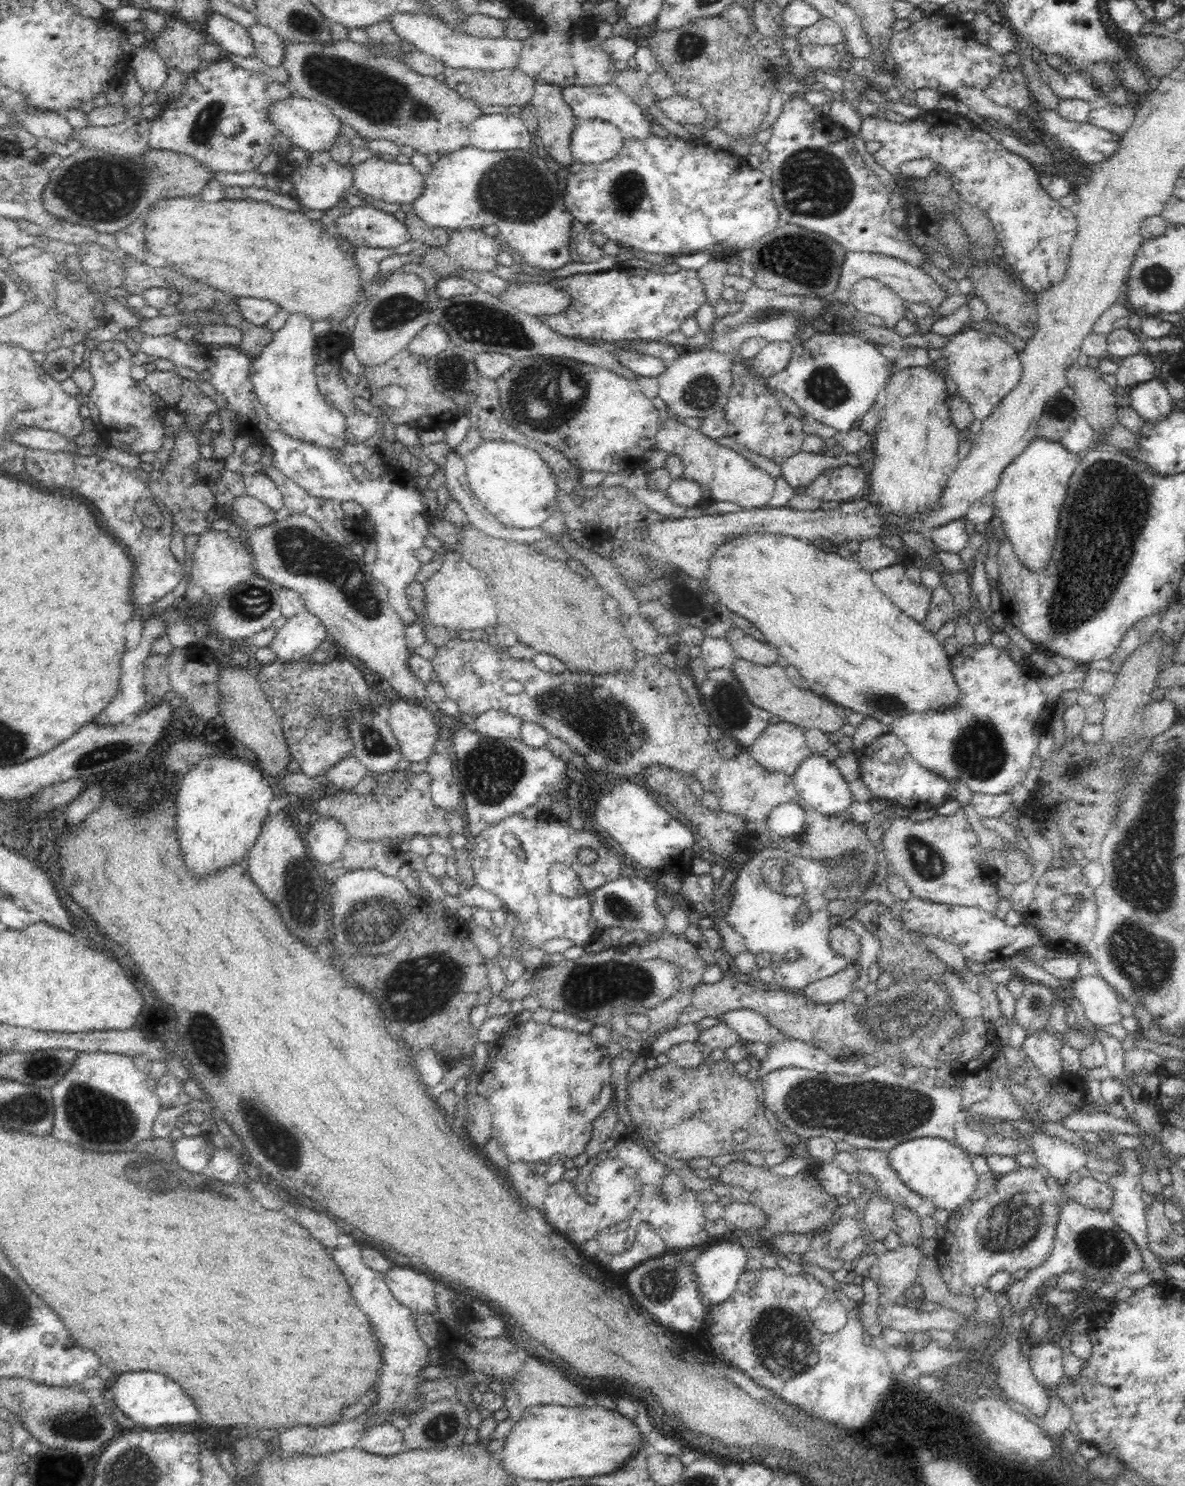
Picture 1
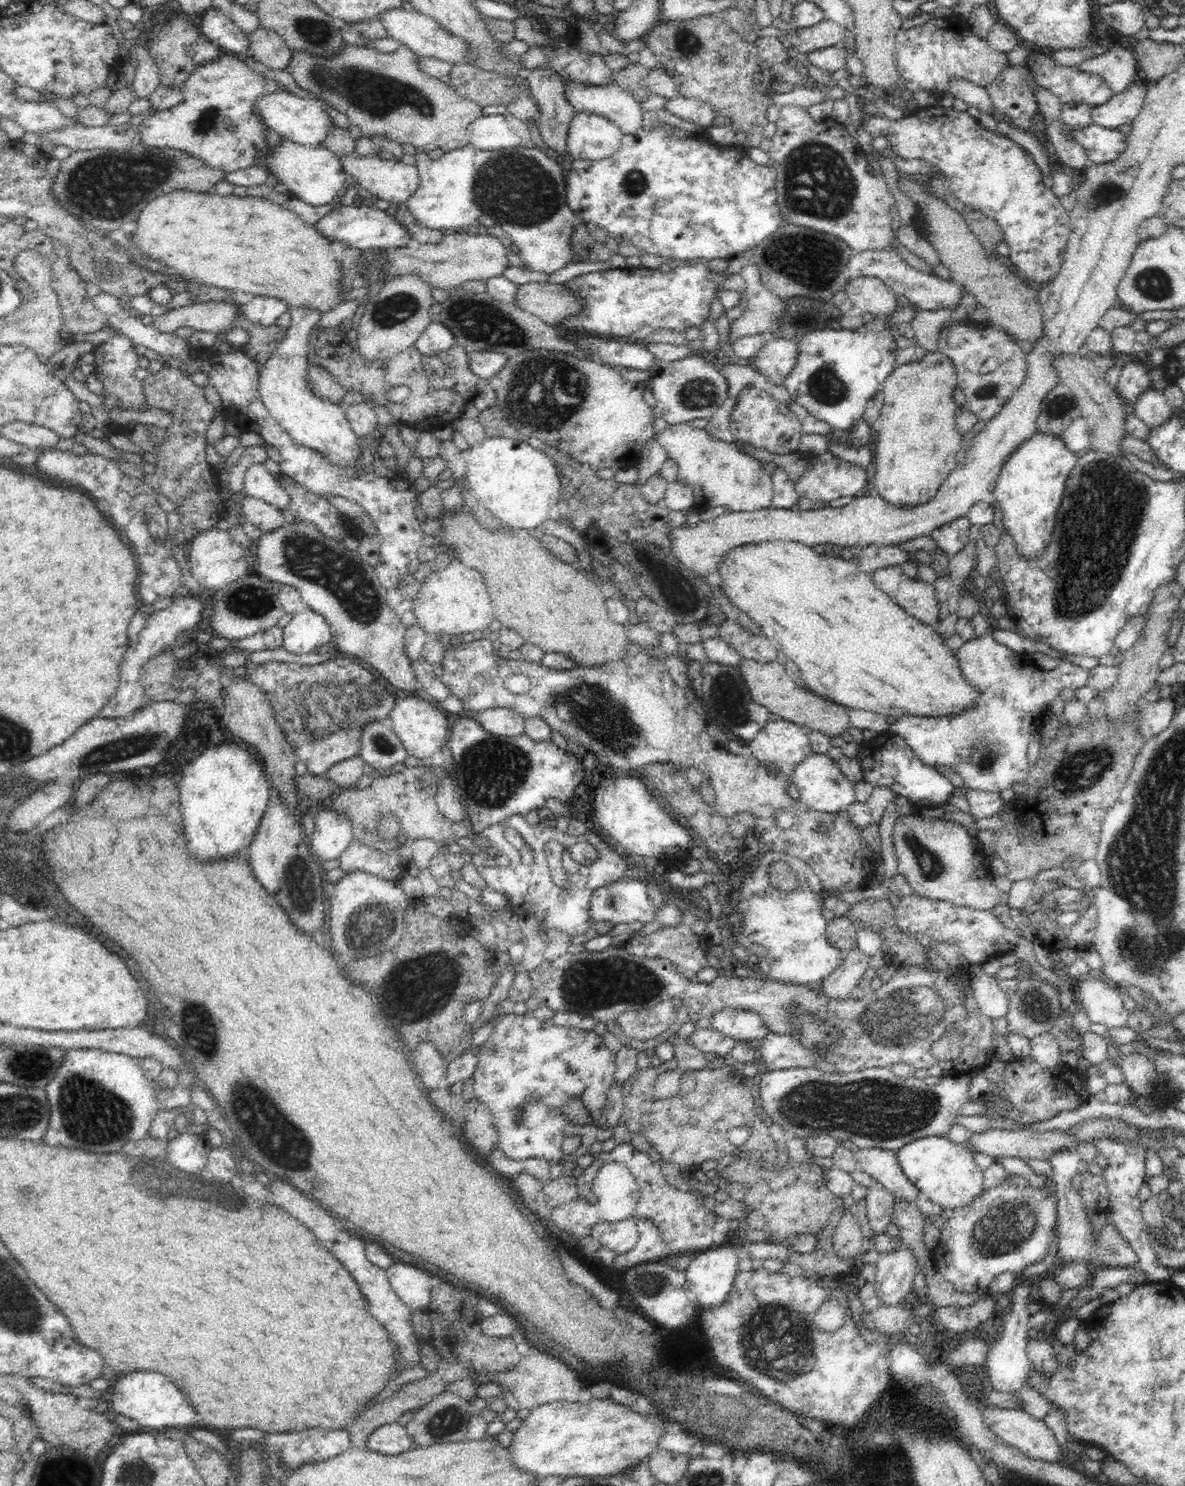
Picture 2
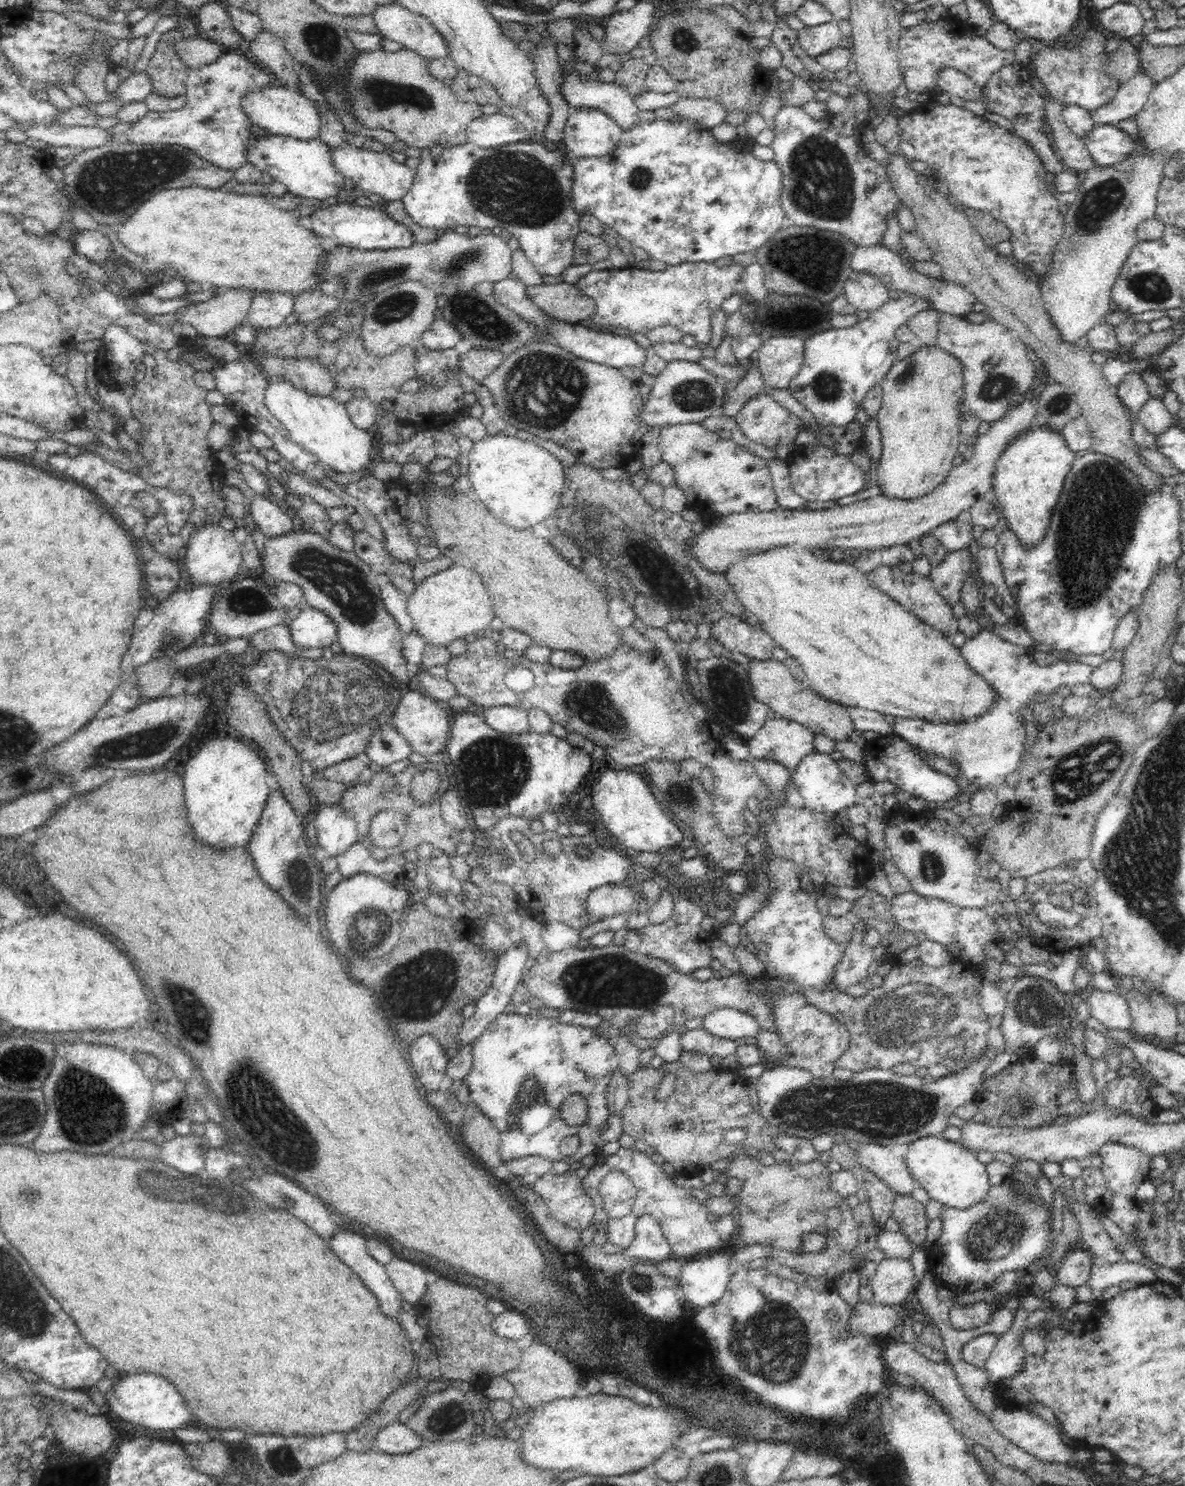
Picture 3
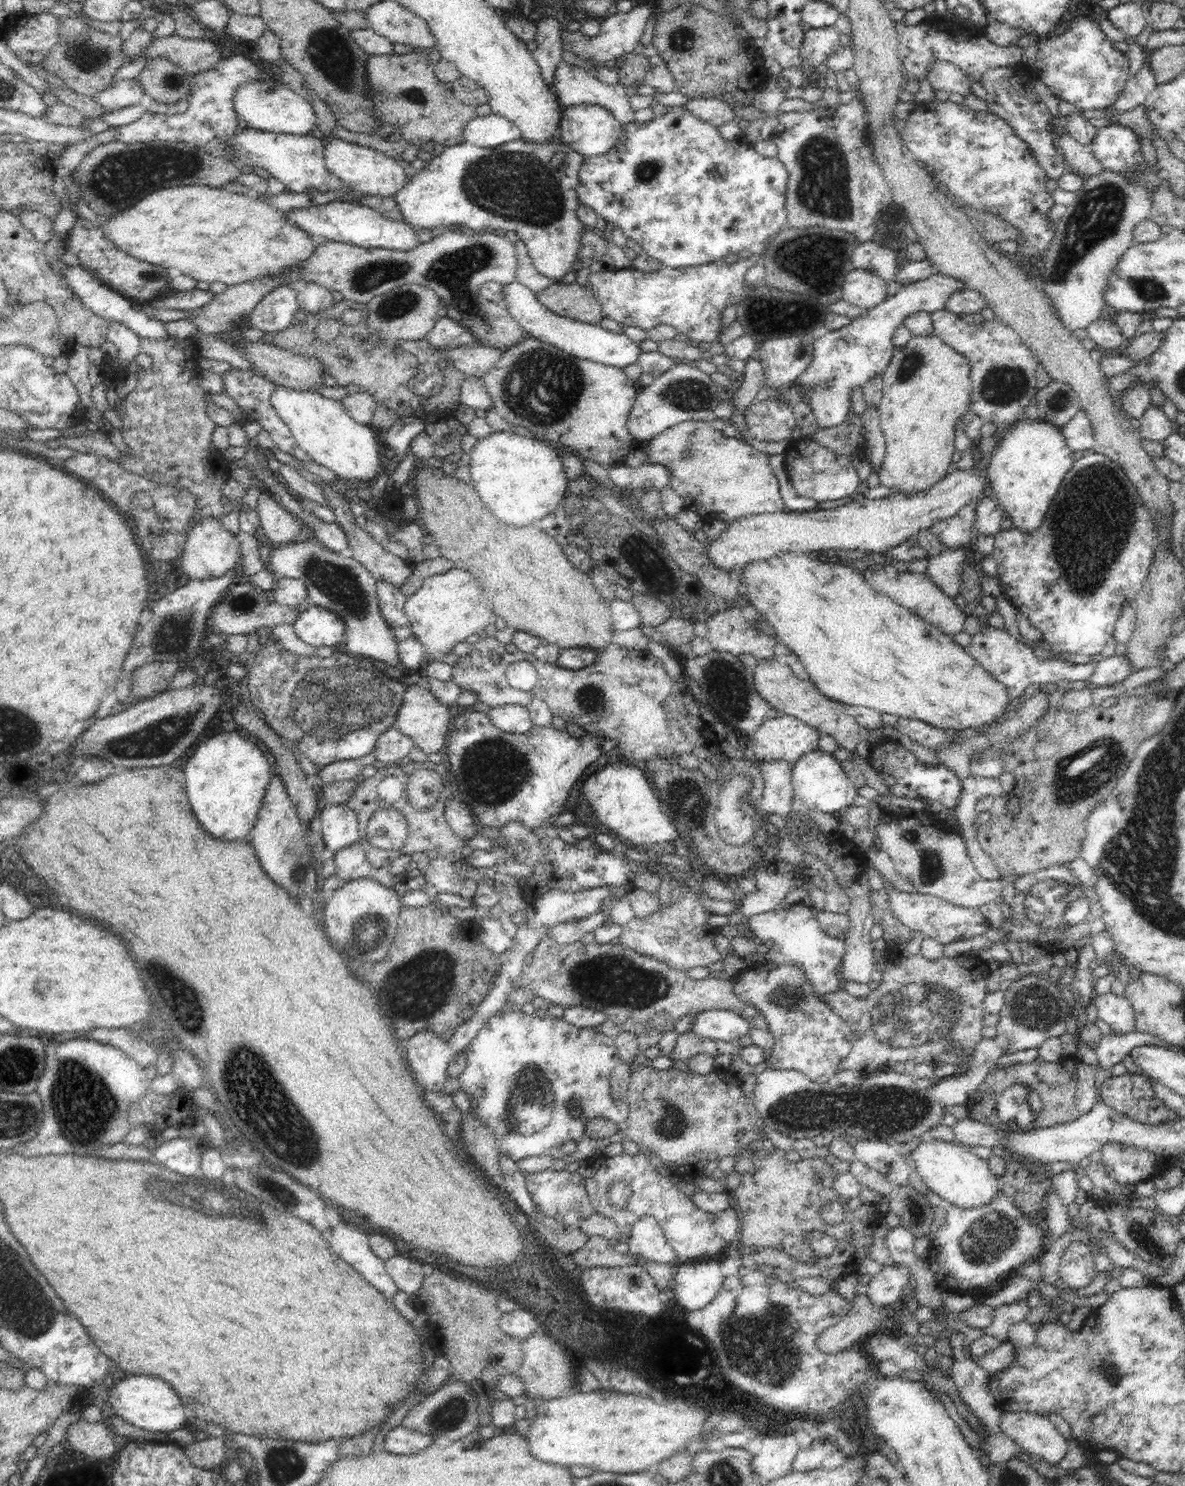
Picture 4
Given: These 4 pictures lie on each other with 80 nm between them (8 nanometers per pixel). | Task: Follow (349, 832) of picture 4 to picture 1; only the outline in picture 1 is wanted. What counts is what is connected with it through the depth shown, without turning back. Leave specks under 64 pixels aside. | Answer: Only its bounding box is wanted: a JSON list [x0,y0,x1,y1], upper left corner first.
[305,817,350,868]

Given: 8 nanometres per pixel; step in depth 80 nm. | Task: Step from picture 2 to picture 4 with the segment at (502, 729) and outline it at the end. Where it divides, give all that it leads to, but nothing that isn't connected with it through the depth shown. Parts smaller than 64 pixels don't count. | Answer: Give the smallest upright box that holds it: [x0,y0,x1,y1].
[488,704,533,734]

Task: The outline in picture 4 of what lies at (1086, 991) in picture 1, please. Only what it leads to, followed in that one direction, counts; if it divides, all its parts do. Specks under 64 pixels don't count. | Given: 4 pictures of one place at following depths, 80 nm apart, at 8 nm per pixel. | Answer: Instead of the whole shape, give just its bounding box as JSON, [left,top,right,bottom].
[1093,992,1135,1034]

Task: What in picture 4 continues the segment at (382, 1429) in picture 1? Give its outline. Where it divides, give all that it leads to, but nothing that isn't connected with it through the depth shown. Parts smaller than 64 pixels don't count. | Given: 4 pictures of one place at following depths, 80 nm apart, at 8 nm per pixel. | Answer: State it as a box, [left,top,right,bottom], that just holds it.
[383,1426,436,1455]

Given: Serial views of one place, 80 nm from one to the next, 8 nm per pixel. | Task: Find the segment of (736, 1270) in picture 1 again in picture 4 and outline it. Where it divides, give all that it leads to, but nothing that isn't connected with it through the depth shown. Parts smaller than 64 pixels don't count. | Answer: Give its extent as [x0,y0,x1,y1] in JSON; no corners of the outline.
[671,1256,725,1312]

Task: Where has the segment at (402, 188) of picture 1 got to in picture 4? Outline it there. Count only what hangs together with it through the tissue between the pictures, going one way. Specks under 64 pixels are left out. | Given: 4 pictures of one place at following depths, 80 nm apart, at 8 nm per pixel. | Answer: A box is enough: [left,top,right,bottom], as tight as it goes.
[324,139,410,197]

